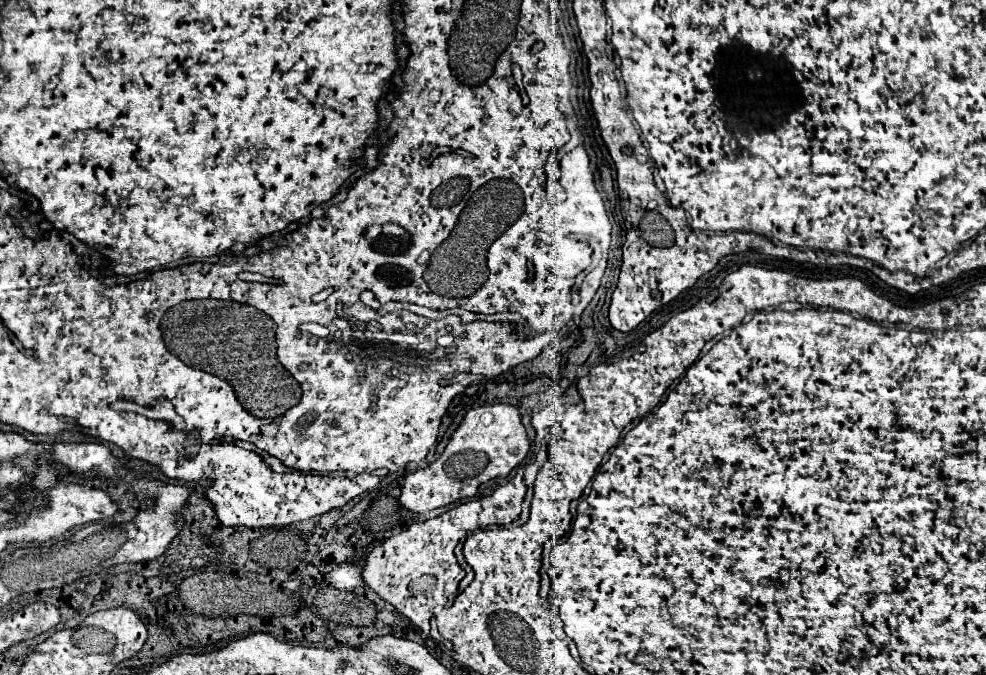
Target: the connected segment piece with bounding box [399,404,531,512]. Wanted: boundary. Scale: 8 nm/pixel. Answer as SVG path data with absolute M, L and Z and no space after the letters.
M511 404L479 406L465 414L449 444L439 452L435 462L405 478L401 504L411 512L435 510L465 498L473 498L479 486L491 478L507 478L509 472L527 456L531 442L527 438L521 414Z

